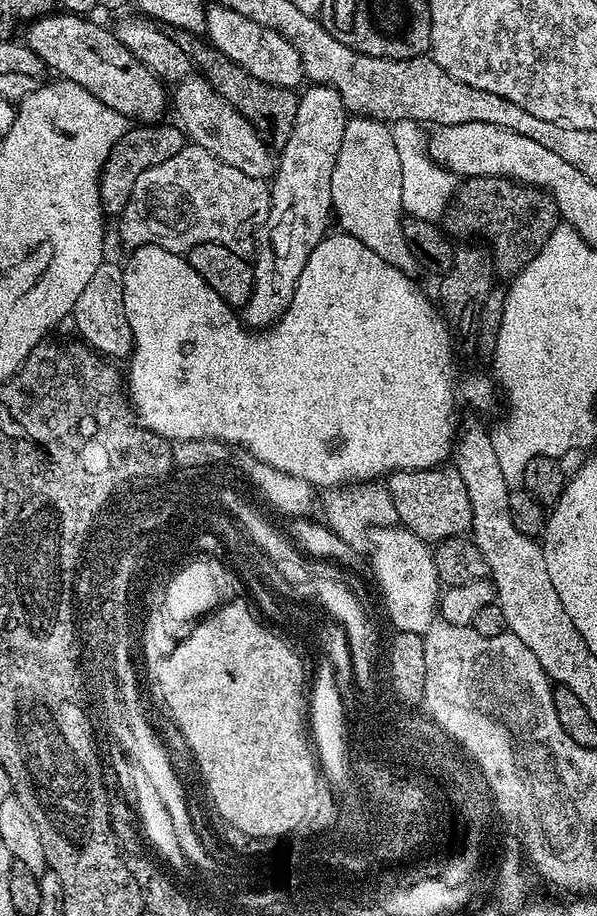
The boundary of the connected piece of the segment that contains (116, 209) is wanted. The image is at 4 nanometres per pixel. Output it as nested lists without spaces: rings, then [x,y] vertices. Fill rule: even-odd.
[[[144,122],[139,126],[129,127],[124,137],[112,147],[100,175],[100,205],[109,217],[119,217],[124,203],[130,198],[130,190],[134,190],[134,182],[138,182],[138,174],[142,174],[150,166],[158,166],[158,162],[166,162],[166,158],[174,158],[174,154],[184,148],[184,129],[175,123],[164,123]]]

